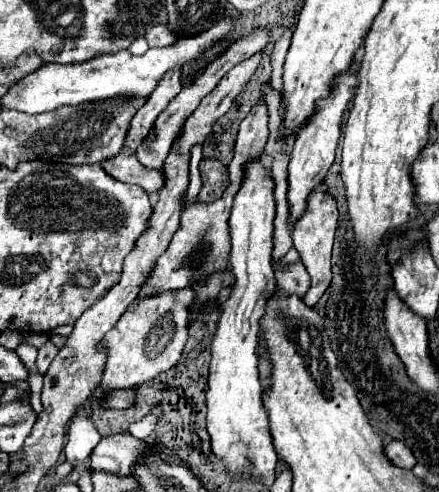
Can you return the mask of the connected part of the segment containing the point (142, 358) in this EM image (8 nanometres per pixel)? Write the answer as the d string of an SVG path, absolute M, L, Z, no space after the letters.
M177 289L161 293L159 297L135 299L135 303L129 305L125 315L121 315L113 331L109 331L99 345L99 349L107 347L107 363L103 369L101 383L89 399L91 405L95 405L95 401L105 399L111 391L139 387L141 383L177 365L187 341L187 307L191 301L191 289Z

